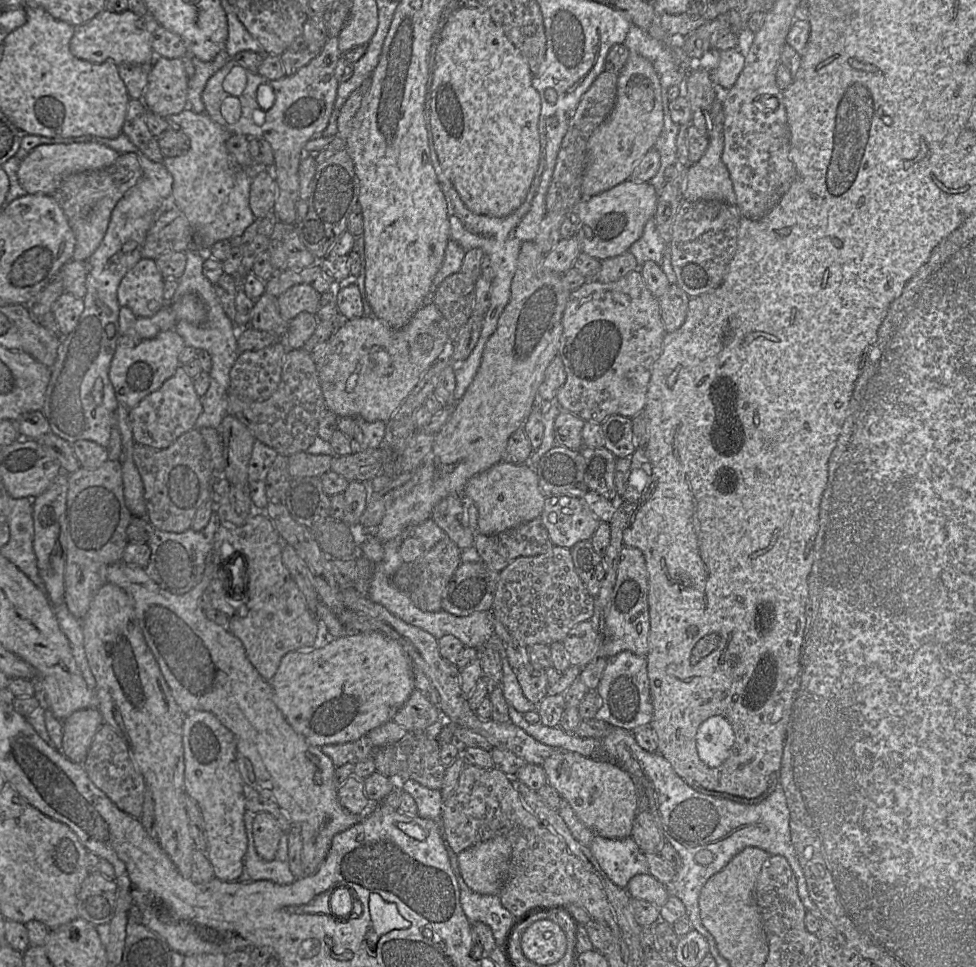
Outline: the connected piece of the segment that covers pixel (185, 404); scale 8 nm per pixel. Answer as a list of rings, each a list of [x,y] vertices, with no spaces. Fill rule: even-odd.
[[[183,366],[166,380],[159,389],[143,398],[129,410],[129,424],[137,444],[162,450],[172,445],[181,435],[195,428],[198,417],[203,412],[201,397],[195,391],[193,379]]]

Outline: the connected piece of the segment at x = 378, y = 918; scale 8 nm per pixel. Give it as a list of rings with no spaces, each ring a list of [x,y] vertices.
[[[377,893],[370,895],[369,907],[372,927],[367,933],[366,940],[372,949],[374,949],[382,935],[394,929],[407,929],[411,925],[411,923],[399,913],[395,903],[385,901]]]

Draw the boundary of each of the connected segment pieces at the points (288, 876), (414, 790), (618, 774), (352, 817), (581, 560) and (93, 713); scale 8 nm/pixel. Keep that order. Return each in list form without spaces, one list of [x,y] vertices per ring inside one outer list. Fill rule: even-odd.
[[[246,811],[244,823],[248,847],[244,857],[244,868],[251,880],[269,880],[280,885],[293,883],[297,877],[292,873],[288,858],[288,833],[283,833],[277,853],[272,861],[261,858],[254,845],[252,825],[256,813]]]
[[[404,779],[402,789],[414,798],[417,804],[417,815],[437,822],[443,833],[441,817],[443,799],[440,790],[429,789],[413,779]]]
[[[558,751],[548,757],[542,767],[547,783],[566,800],[578,819],[594,835],[608,839],[631,836],[633,821],[638,812],[637,785],[613,760],[597,760],[576,752]]]
[[[211,554],[201,581],[181,595],[162,589],[141,567],[120,561],[110,565],[106,570],[106,582],[117,585],[130,596],[145,641],[184,717],[195,711],[210,712],[234,734],[237,766],[243,782],[247,788],[253,788],[264,797],[275,801],[289,817],[292,825],[300,828],[303,839],[303,872],[305,875],[311,875],[325,860],[333,837],[358,823],[363,815],[352,814],[342,807],[338,800],[338,789],[334,784],[336,767],[332,759],[321,748],[308,743],[286,721],[273,700],[270,683],[263,679],[251,664],[243,643],[227,629],[227,626],[220,626],[206,617],[200,606],[200,597],[214,577],[215,569]]]
[[[591,540],[577,542],[570,553],[575,572],[589,595],[595,599],[605,577],[603,557],[595,552]]]
[[[86,708],[72,713],[62,722],[62,754],[70,761],[83,765],[102,724],[103,718],[98,709]]]

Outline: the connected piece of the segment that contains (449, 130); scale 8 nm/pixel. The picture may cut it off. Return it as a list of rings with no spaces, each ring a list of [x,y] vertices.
[[[476,1],[454,10],[440,34],[433,68],[430,102],[436,153],[444,173],[472,212],[506,217],[524,202],[540,158],[540,95],[532,83],[530,66],[521,52]]]

